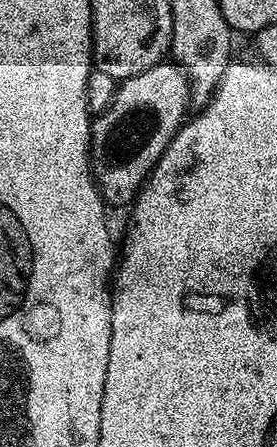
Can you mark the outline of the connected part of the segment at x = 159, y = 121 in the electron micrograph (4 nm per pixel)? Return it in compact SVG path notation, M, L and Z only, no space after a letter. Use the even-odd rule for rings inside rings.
M177 63L157 65L119 84L114 102L96 117L96 184L107 206L129 206L133 202L154 164L187 120L186 109L190 108L190 81Z

